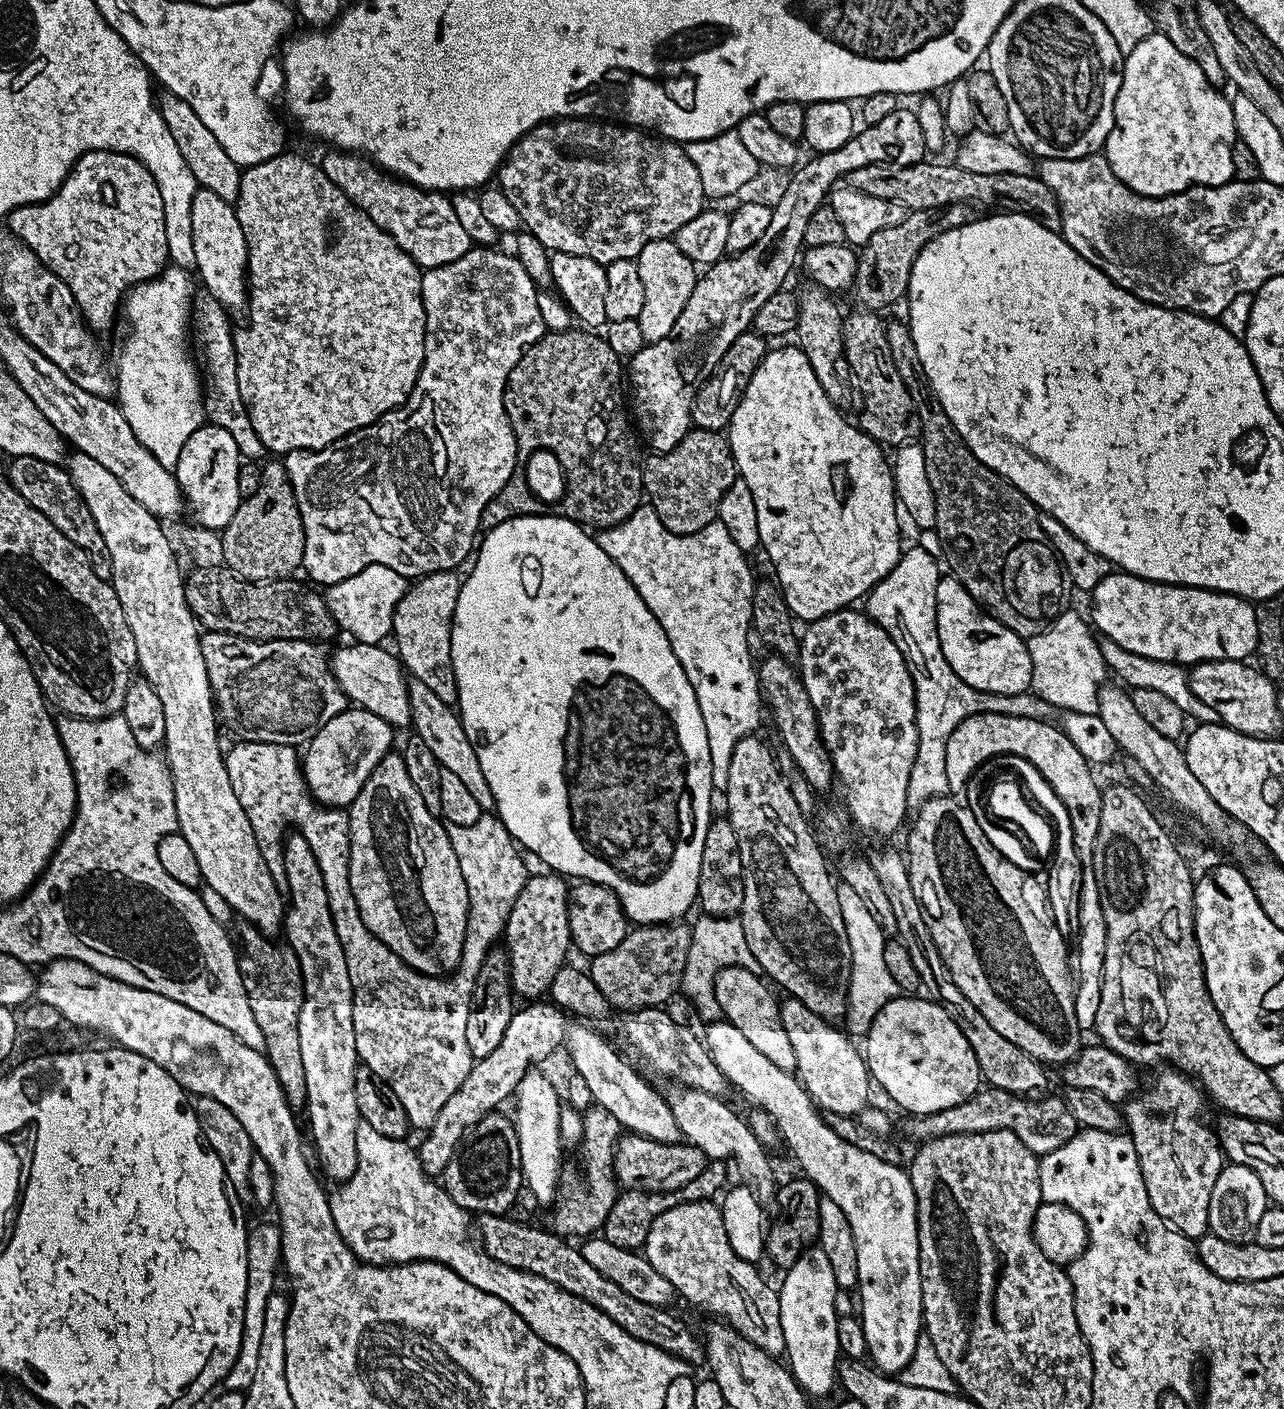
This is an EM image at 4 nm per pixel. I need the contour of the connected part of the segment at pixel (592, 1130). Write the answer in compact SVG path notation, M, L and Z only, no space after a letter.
M592 1106L588 1108L584 1116L584 1180L588 1185L584 1192L577 1194L573 1200L568 1200L552 1216L551 1227L560 1237L588 1238L599 1233L604 1227L606 1218L614 1206L618 1195L616 1174L612 1170L612 1158L616 1150L617 1137L621 1135L622 1129L611 1114L604 1108Z

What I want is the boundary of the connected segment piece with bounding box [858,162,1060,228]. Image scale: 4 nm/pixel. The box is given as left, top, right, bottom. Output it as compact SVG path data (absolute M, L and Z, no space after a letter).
M921 162L918 164L902 164L893 166L890 164L871 164L870 166L862 166L858 173L858 187L860 191L870 194L874 198L882 198L883 200L892 200L896 204L901 204L906 210L913 209L938 209L945 208L948 205L960 206L967 200L1012 200L1011 209L1013 211L1023 212L1025 215L1035 215L1041 224L1048 228L1056 228L1060 223L1060 214L1056 207L1056 199L1044 183L1040 181L1039 175L1025 174L1006 174L999 172L998 174L974 174L970 170L961 168L955 162L949 164L928 164L929 162Z

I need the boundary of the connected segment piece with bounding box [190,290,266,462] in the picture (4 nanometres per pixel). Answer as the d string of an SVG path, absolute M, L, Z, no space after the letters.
M200 290L195 293L192 301L192 311L190 313L191 323L194 325L194 336L200 344L204 344L204 368L208 371L208 380L206 376L206 416L211 423L218 425L220 428L230 430L234 434L234 442L238 442L238 450L241 457L248 462L260 462L265 459L266 449L264 443L258 438L254 426L248 417L248 411L244 408L242 398L238 394L238 374L236 373L236 343L234 334L230 330L226 320L226 310L220 305L210 293Z

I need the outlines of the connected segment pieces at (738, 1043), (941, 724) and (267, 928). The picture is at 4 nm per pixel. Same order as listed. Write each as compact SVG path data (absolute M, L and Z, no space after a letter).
M719 1022L720 1024L712 1024L708 1028L708 1033L702 1036L707 1050L717 1064L718 1070L728 1079L729 1085L733 1089L740 1091L748 1100L753 1100L755 1107L762 1112L768 1112L772 1116L772 1121L776 1123L776 1131L788 1143L788 1148L792 1151L794 1159L800 1163L800 1168L807 1179L816 1183L816 1187L827 1199L838 1202L838 1206L842 1206L842 1214L846 1214L846 1222L850 1222L850 1230L854 1230L854 1246L858 1246L858 1293L860 1292L860 1312L858 1311L858 1319L864 1325L864 1333L866 1334L866 1346L868 1347L868 1356L871 1363L875 1365L881 1373L899 1374L910 1362L910 1358L914 1358L914 1350L918 1346L918 1342L922 1338L922 1325L924 1322L924 1307L922 1306L922 1282L920 1281L920 1247L918 1246L918 1226L916 1225L916 1199L914 1198L914 1190L912 1183L908 1177L907 1171L900 1164L891 1164L890 1162L882 1162L882 1158L874 1158L874 1154L866 1154L866 1150L858 1150L858 1146L850 1146L850 1142L846 1142L842 1138L838 1138L838 1134L834 1134L834 1130L828 1125L827 1119L818 1111L818 1106L812 1101L811 1096L800 1083L799 1079L793 1073L786 1072L774 1066L774 1062L770 1062L770 1058L766 1058L766 1054L761 1054L758 1049L752 1045L744 1035L742 1030L738 1030L734 1025L727 1022Z
M905 547L892 573L874 585L866 597L867 616L878 626L885 628L890 638L894 638L898 650L902 650L916 691L918 754L914 758L914 770L910 770L908 787L908 806L912 810L919 808L927 800L933 800L935 796L949 795L946 742L950 734L954 734L956 727L968 716L975 716L977 712L989 712L1045 722L1055 721L1055 716L1058 716L1054 705L1031 691L1013 696L979 692L966 686L966 682L962 682L962 678L958 678L958 674L950 670L950 662L946 662L942 654L936 625L936 595L938 582L942 578L941 561L937 560L924 548Z
M73 451L71 455L68 464L66 463L66 471L82 494L90 514L94 514L94 522L98 522L104 552L106 557L108 556L109 566L112 567L110 583L118 594L118 602L122 602L130 634L134 634L139 671L144 671L141 672L143 679L148 680L150 686L154 686L154 690L158 690L158 698L166 714L166 734L162 752L172 775L177 829L184 835L186 842L190 842L194 858L198 858L201 881L207 887L218 890L218 894L226 898L229 909L235 915L237 912L251 927L265 934L279 933L284 923L286 900L277 877L273 876L266 866L260 844L254 834L254 826L250 826L250 818L246 810L242 810L242 802L238 802L234 786L230 786L230 774L226 774L225 753L222 748L220 752L220 740L216 737L218 713L206 674L206 662L200 649L202 632L192 617L191 610L186 606L184 576L182 571L180 572L181 561L173 551L173 543L167 541L163 534L165 525L157 516L150 514L146 506L139 504L122 486L122 482L114 478L114 474L106 470L106 466L102 466L102 462L94 462L94 458L78 451Z

